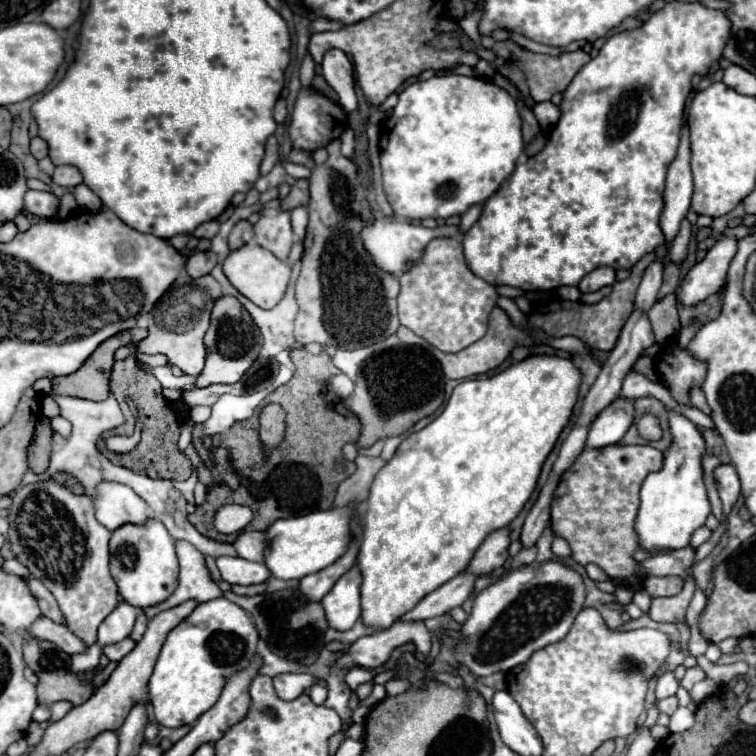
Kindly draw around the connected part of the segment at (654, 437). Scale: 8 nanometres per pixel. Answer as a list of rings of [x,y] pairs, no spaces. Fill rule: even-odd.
[[[643,413],[637,419],[637,431],[647,441],[659,441],[661,435],[663,435],[661,425],[659,425],[659,417],[653,415],[653,413]]]

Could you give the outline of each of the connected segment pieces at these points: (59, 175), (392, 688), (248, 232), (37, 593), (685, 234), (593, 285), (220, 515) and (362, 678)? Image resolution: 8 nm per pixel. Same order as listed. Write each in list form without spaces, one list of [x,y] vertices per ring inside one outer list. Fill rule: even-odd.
[[[59,165],[55,167],[55,173],[53,173],[53,181],[57,185],[63,185],[63,187],[75,187],[79,183],[83,183],[83,175],[77,167],[73,165]]]
[[[391,679],[391,681],[385,683],[385,689],[387,689],[389,695],[401,695],[411,687],[413,687],[413,683],[407,681],[407,679]]]
[[[247,219],[237,221],[231,235],[229,235],[229,247],[237,249],[237,247],[245,245],[247,241],[251,241],[251,237],[253,237],[253,225]]]
[[[21,577],[21,579],[27,583],[31,595],[37,599],[37,605],[39,605],[41,613],[43,613],[45,617],[53,619],[55,623],[65,623],[65,619],[61,619],[61,611],[59,611],[59,607],[57,607],[55,597],[51,595],[51,591],[49,591],[41,581],[37,581],[37,579],[33,579],[33,577]]]
[[[683,219],[681,221],[681,231],[677,233],[677,237],[669,245],[669,257],[671,257],[673,263],[677,263],[677,265],[683,263],[683,259],[687,255],[689,239],[691,239],[691,223],[687,219]]]
[[[597,267],[589,275],[585,275],[585,279],[581,279],[581,283],[577,287],[581,293],[589,293],[589,291],[597,291],[605,285],[613,285],[613,283],[615,283],[615,269],[613,267]]]
[[[227,503],[215,513],[215,529],[219,533],[239,533],[253,519],[253,511],[245,505]]]
[[[385,664],[381,665],[381,667],[372,669],[371,671],[365,670],[360,667],[354,667],[345,675],[345,682],[347,683],[349,688],[353,692],[355,692],[356,688],[360,684],[370,681],[376,675],[384,671],[385,671]]]

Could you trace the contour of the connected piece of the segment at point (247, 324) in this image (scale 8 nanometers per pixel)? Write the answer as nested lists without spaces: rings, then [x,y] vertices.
[[[221,297],[215,301],[211,313],[211,327],[205,335],[205,345],[207,361],[205,369],[197,375],[197,387],[207,387],[213,383],[237,383],[257,359],[263,339],[245,307],[235,297]]]

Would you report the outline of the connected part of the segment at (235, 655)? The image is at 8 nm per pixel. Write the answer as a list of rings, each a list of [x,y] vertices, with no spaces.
[[[225,597],[199,603],[165,639],[149,683],[155,719],[163,727],[191,725],[219,699],[225,679],[249,663],[257,651],[259,633],[245,609]]]

